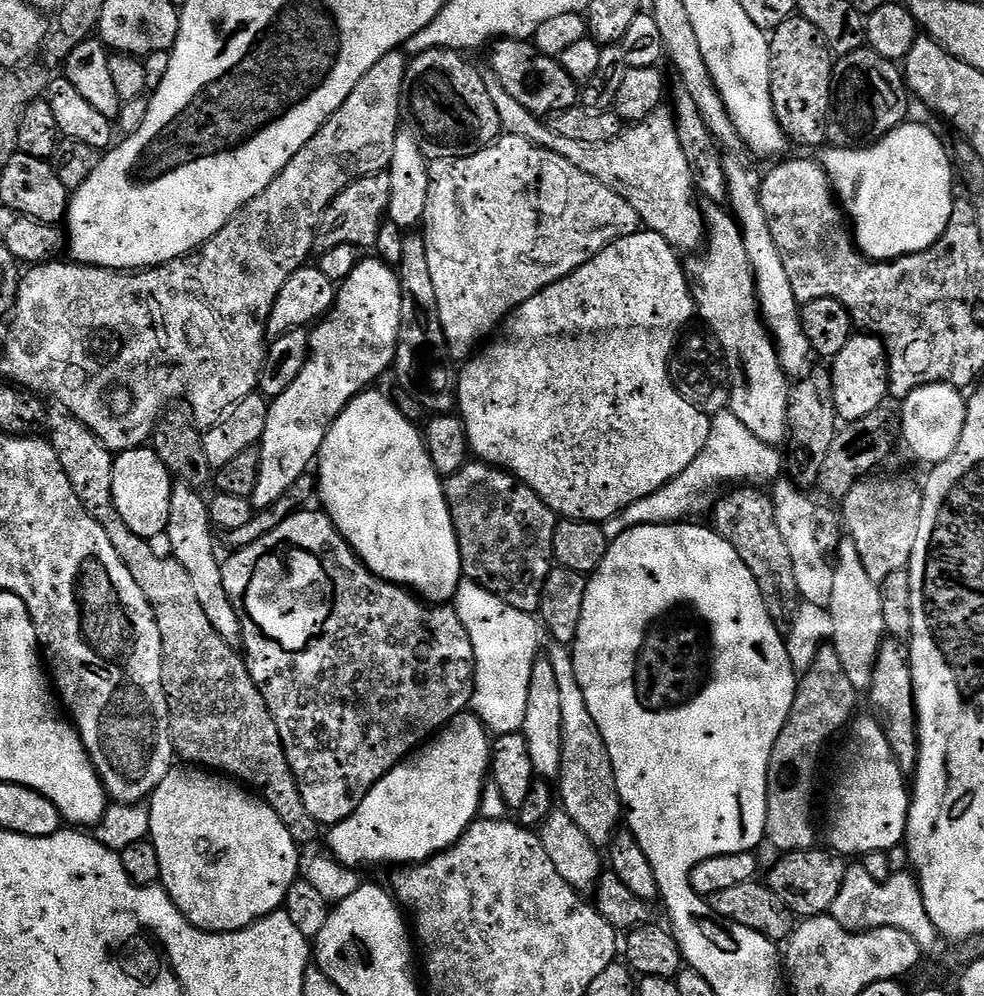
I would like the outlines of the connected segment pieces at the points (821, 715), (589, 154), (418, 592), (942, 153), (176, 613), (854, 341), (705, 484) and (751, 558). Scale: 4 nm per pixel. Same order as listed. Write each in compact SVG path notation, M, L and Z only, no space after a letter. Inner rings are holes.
M821 647L813 665L799 677L794 706L770 754L764 835L780 854L807 852L817 847L816 812L812 809L812 803L816 800L816 771L820 768L820 755L831 736L849 727L857 711L856 699L856 687L850 683L836 649Z
M485 71L483 77L486 90L490 90L494 110L498 110L500 127L507 135L526 138L531 144L566 158L566 162L574 162L582 174L598 178L602 186L610 186L614 194L626 198L626 202L634 206L641 225L647 231L662 234L662 238L666 238L666 242L670 242L677 253L695 253L705 243L704 215L698 204L696 208L692 201L694 189L690 166L686 163L686 154L682 154L682 145L678 143L678 130L671 107L656 108L654 114L625 127L619 136L605 144L577 142L571 138L562 138L541 117L526 110L526 106L514 102L493 72Z
M365 390L353 398L346 406L346 410L342 410L342 414L330 426L330 430L320 447L318 457L318 468L320 464L320 472L318 471L318 500L320 496L321 502L324 503L321 504L323 511L327 512L336 529L342 534L342 538L348 540L348 545L356 551L356 555L374 575L380 576L383 580L388 580L392 584L399 584L401 588L411 590L417 597L423 598L433 605L440 606L455 597L462 579L458 538L452 525L448 503L444 497L442 477L434 470L432 458L428 454L426 440L421 429L415 423L403 417L389 397L387 400L382 393L376 391Z
M912 123L900 124L877 144L844 146L848 148L825 147L818 156L821 166L832 179L832 191L835 192L837 201L842 205L850 221L856 244L869 260L897 260L926 250L934 246L934 242L938 242L938 238L950 222L954 199L954 164L950 159L949 149L948 152L944 149L943 142L926 125Z
M53 403L46 412L46 424L52 431L50 443L56 452L58 462L62 462L62 470L66 470L66 478L70 478L70 486L74 494L78 494L78 502L106 530L106 538L110 538L110 546L118 550L118 558L134 574L134 582L142 586L142 594L150 602L158 622L158 634L162 634L162 686L168 699L168 721L172 732L172 747L175 755L180 756L185 765L199 766L205 770L215 770L229 778L235 778L241 785L251 786L260 799L266 801L282 818L286 830L296 839L297 845L305 846L316 836L318 825L310 814L306 814L306 806L302 806L302 794L298 790L298 782L288 765L284 747L278 734L278 726L274 726L274 718L248 673L248 666L243 655L233 645L228 644L210 626L206 613L198 603L194 585L186 575L186 569L171 556L157 558L154 550L150 550L147 540L142 539L118 514L118 506L114 506L114 453L104 445L98 437L70 410Z
M854 334L850 338L850 342L846 342L846 346L838 355L831 357L830 371L832 374L832 385L834 386L834 406L836 407L836 415L841 421L851 422L866 418L866 414L874 414L878 409L885 407L886 401L889 399L888 391L888 351L884 343L876 336L871 334Z
M725 410L715 413L712 416L710 438L706 442L706 446L702 446L702 454L698 454L698 458L694 458L694 462L690 462L690 466L686 466L686 470L682 470L682 474L678 474L678 478L666 482L666 486L659 488L654 494L650 494L646 498L638 498L638 502L630 502L630 506L626 506L609 520L603 521L602 527L606 538L611 542L622 534L626 534L626 530L631 528L654 526L655 524L675 524L683 521L687 517L684 515L691 510L692 503L707 488L712 488L715 484L722 483L723 480L734 479L736 472L746 471L748 460L772 460L775 458L776 452L777 449L773 445L752 436L750 430L746 430L746 426L742 426L742 422L738 422L738 418L732 411Z
M736 488L717 502L710 524L718 535L734 546L734 550L738 550L738 558L742 558L742 562L746 562L746 570L754 574L754 582L758 582L758 590L762 590L762 602L766 602L766 610L776 629L781 634L789 633L801 598L798 581L794 578L794 562L782 538L782 530L778 530L771 495L756 488Z

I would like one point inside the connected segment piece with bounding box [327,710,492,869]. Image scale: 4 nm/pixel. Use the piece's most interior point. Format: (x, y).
(423, 804)

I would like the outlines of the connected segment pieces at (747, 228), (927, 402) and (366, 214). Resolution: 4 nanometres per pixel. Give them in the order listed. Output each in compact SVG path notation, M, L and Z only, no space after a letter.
M725 159L724 169L728 179L727 207L740 226L740 233L746 246L746 255L750 258L750 266L756 279L756 301L760 304L760 314L764 317L764 327L772 334L776 353L780 364L789 377L799 378L808 371L814 360L814 353L800 321L800 303L794 298L794 290L790 286L790 278L782 267L782 257L778 254L778 246L774 246L774 238L770 234L770 222L766 222L766 214L760 201L760 186L757 177L748 173L748 168L740 160Z
M927 384L916 388L909 396L903 397L904 409L899 409L898 424L902 429L902 440L908 443L908 448L927 466L941 464L958 446L958 438L962 438L962 430L966 426L968 405L966 396L959 388L952 388L949 384Z
M376 172L373 176L364 176L356 180L346 190L338 193L328 204L328 209L316 227L317 253L334 250L334 246L353 244L361 250L372 250L376 247L378 230L385 223L388 203L390 202L390 178L387 172Z

